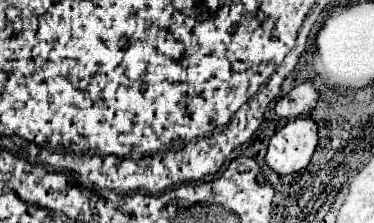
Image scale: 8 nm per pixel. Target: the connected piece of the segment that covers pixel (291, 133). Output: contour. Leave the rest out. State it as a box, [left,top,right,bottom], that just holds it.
[265,117,317,175]

